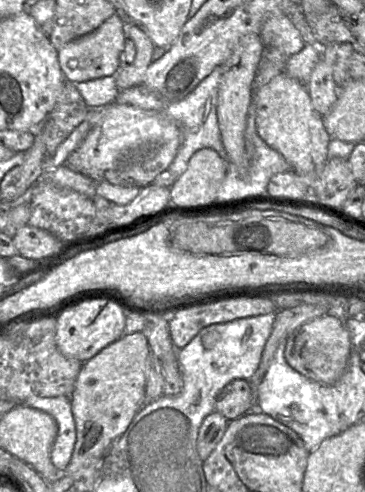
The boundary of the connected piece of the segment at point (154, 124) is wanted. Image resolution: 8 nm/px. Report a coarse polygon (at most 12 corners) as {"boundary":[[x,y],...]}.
{"boundary":[[115,102],[64,165],[143,189],[169,169],[180,127]]}

